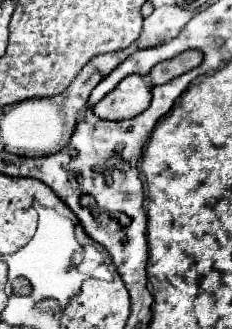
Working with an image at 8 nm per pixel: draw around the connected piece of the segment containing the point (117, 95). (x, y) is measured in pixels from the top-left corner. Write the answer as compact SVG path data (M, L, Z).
M126 76L110 94L106 94L92 110L102 120L126 120L138 116L150 106L152 94L142 76Z

